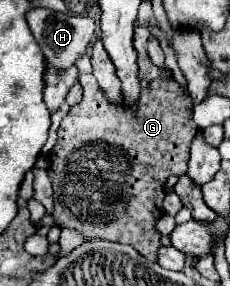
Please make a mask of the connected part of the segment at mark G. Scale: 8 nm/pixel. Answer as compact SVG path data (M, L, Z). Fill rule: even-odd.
M79 74L79 82L83 86L83 100L77 106L71 106L69 114L61 120L57 132L59 138L49 156L51 164L47 174L55 192L55 224L75 228L87 240L99 238L129 244L147 260L157 260L161 236L155 230L155 222L163 214L163 186L171 174L185 174L189 146L199 132L199 126L193 120L193 102L187 90L183 90L173 78L153 80L149 90L141 90L141 98L133 110L107 104L93 74Z

